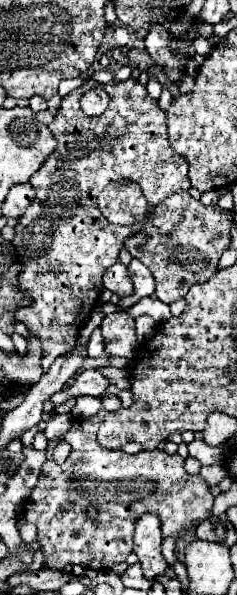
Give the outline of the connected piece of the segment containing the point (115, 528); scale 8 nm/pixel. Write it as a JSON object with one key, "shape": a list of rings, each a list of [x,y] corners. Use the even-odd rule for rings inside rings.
{"shape":[[[103,394],[101,402],[101,410],[95,416],[75,418],[65,432],[63,440],[67,440],[73,450],[63,464],[53,462],[51,452],[57,442],[49,442],[39,482],[23,504],[23,520],[37,526],[43,566],[63,570],[67,562],[71,562],[103,570],[125,562],[133,551],[135,520],[145,512],[153,512],[161,518],[163,536],[173,536],[177,532],[183,534],[179,540],[179,558],[183,560],[183,550],[193,540],[195,528],[189,528],[191,522],[203,520],[211,514],[213,496],[209,484],[201,476],[187,474],[179,454],[169,456],[163,450],[145,450],[131,456],[121,450],[103,448],[97,442],[97,428],[105,414],[121,408],[121,400],[113,394]],[[89,508],[97,510],[97,518],[87,514]]]}

